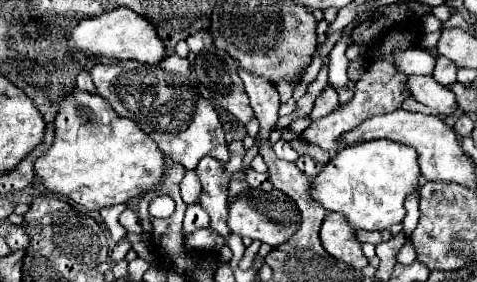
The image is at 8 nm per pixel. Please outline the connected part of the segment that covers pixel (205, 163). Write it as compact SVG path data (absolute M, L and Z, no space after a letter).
M231 142L229 144L229 162L221 164L215 158L203 158L199 166L195 168L195 174L201 180L201 196L199 196L199 206L209 214L211 224L209 228L223 238L229 238L231 230L227 228L227 184L231 176L239 170L243 170L243 154L245 148L241 142Z

